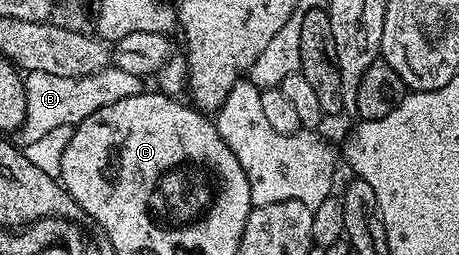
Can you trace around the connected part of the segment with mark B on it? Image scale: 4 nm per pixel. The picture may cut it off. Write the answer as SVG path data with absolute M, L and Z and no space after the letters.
M108 66L94 74L79 78L60 77L55 73L33 70L24 76L25 96L27 97L27 113L24 115L24 125L19 129L20 142L31 144L37 138L42 138L49 130L62 125L77 126L83 120L99 110L123 100L144 94L144 78L140 75L124 72L115 66Z

